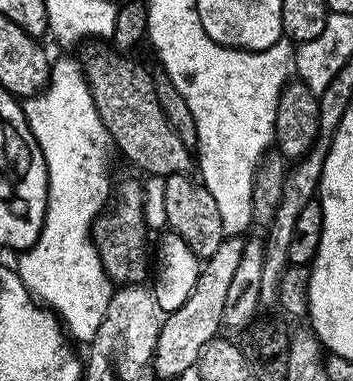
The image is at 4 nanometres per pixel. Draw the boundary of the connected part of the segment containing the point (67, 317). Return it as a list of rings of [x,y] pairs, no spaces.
[[[71,58],[56,59],[50,65],[49,82],[44,91],[26,97],[21,105],[28,125],[43,150],[48,170],[48,205],[45,207],[44,226],[39,238],[32,247],[18,255],[17,273],[34,299],[60,318],[66,333],[74,341],[89,344],[104,320],[115,291],[115,285],[105,273],[102,260],[93,254],[91,243],[93,221],[105,210],[113,193],[113,182],[109,180],[109,148],[111,152],[113,143],[109,131],[99,118],[84,71],[80,63]]]

